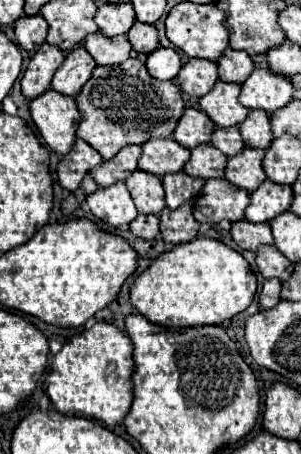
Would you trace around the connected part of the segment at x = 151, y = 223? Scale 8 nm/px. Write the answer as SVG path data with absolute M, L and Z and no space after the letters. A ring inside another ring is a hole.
M139 215L131 225L131 233L141 239L155 239L159 233L159 217L157 215Z

